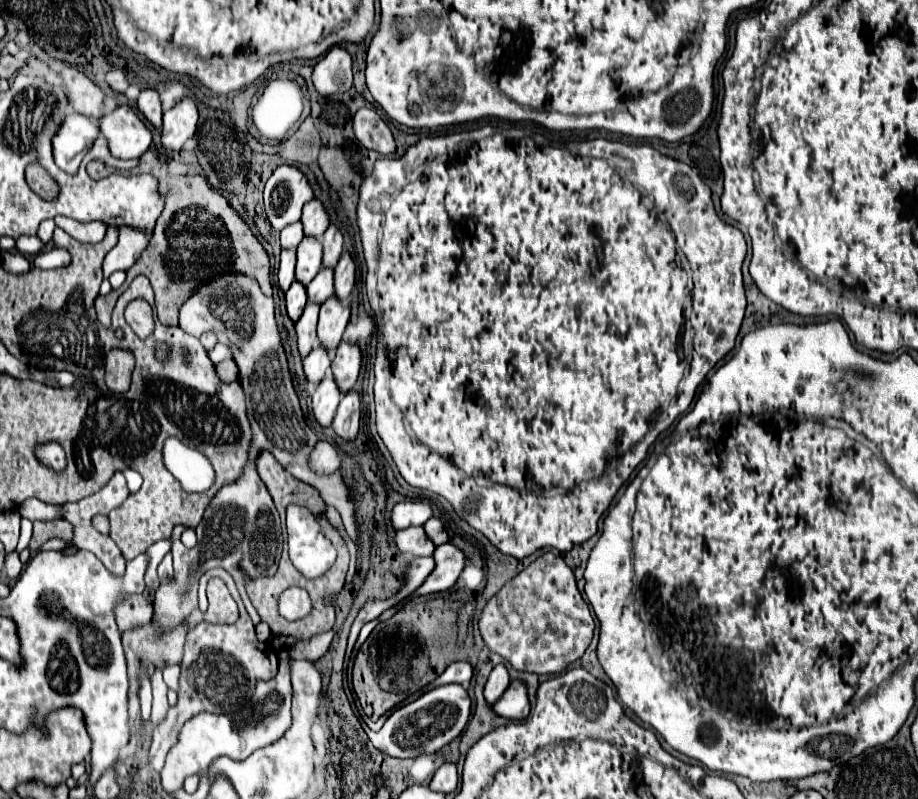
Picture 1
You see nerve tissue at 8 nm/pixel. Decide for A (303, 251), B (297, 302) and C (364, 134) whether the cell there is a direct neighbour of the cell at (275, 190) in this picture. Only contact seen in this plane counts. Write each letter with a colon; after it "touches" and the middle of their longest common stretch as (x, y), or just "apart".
A: apart
B: apart
C: apart

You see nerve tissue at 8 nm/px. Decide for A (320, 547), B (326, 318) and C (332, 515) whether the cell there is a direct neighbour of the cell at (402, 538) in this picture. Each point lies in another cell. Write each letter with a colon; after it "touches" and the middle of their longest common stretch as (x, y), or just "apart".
A: apart
B: apart
C: apart

